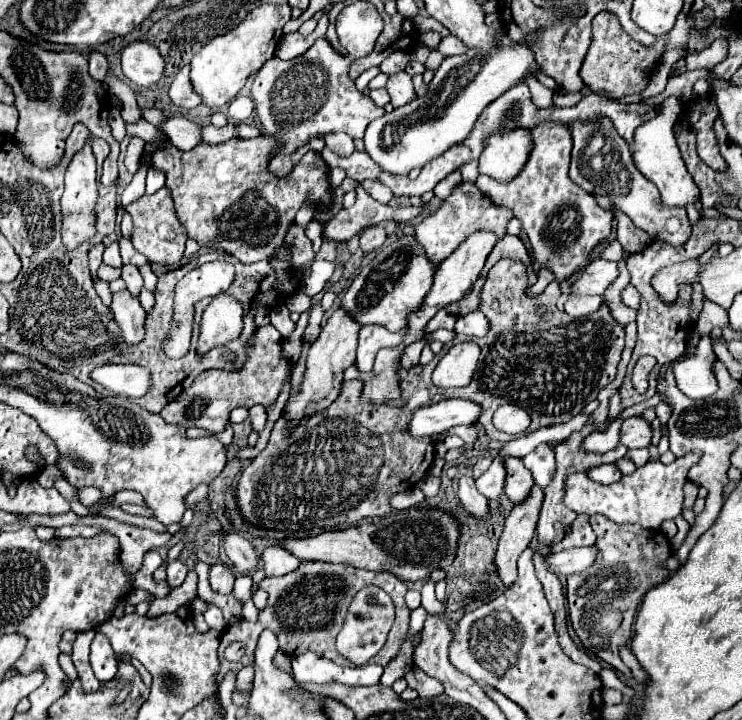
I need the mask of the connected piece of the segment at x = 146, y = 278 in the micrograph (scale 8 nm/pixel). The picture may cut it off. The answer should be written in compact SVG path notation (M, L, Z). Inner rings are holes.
M145 264L145 266L141 266L139 270L141 270L141 276L143 276L143 286L145 286L147 290L154 292L158 278L153 273L153 270L151 270L151 266Z

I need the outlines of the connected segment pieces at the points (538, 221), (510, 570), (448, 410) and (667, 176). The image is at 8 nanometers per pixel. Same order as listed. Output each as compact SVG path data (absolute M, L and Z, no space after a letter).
M545 120L533 128L533 150L523 172L511 184L495 184L489 176L479 176L477 186L491 196L491 202L507 206L521 220L529 236L535 260L549 264L557 280L573 280L591 262L593 248L611 232L611 212L599 208L593 194L579 188L569 178L571 162L571 132L569 126Z
M535 486L531 496L523 504L513 506L505 520L505 528L495 552L495 568L505 588L513 586L517 580L517 558L535 536L541 502L543 492L539 486Z
M441 400L441 402L429 404L425 408L419 408L413 414L413 418L409 420L407 430L413 438L425 438L425 436L433 438L433 436L437 436L437 434L441 434L453 426L459 426L459 424L465 424L465 426L475 424L479 420L479 412L481 412L479 404L471 404L469 400Z
M667 98L663 102L663 110L655 118L637 126L633 146L631 146L637 170L659 188L665 206L687 206L689 202L695 202L699 198L699 188L695 188L695 182L683 164L681 152L677 148L677 140L673 134L673 126L679 120L681 112L683 112L681 102L675 98Z

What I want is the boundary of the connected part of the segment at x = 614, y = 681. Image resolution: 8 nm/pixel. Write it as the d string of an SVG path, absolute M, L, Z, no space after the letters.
M603 666L603 668L601 668L599 678L601 678L601 682L603 682L603 686L605 686L605 688L615 688L615 690L623 692L623 696L633 696L633 694L635 694L631 688L627 688L627 686L617 678L615 670L613 670L613 668L609 668L609 666Z

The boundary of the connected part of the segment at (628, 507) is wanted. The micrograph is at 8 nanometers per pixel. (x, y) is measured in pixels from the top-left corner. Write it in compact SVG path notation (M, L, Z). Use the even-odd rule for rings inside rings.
M693 450L673 464L647 462L645 466L637 468L633 474L623 476L615 484L597 484L587 478L585 472L577 472L567 476L565 480L565 506L569 506L577 514L603 514L615 524L639 524L647 530L657 530L663 520L671 520L681 514L683 508L683 484L687 482L687 472L701 460L703 452Z

